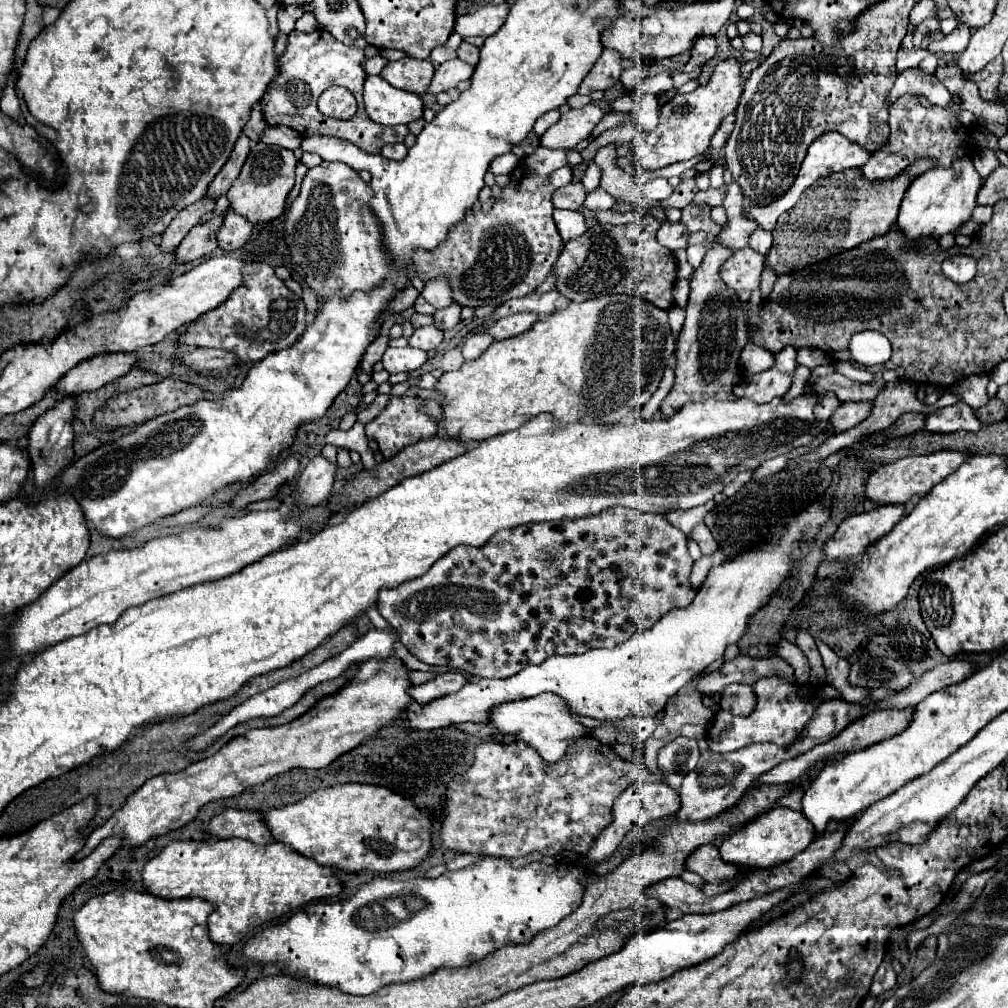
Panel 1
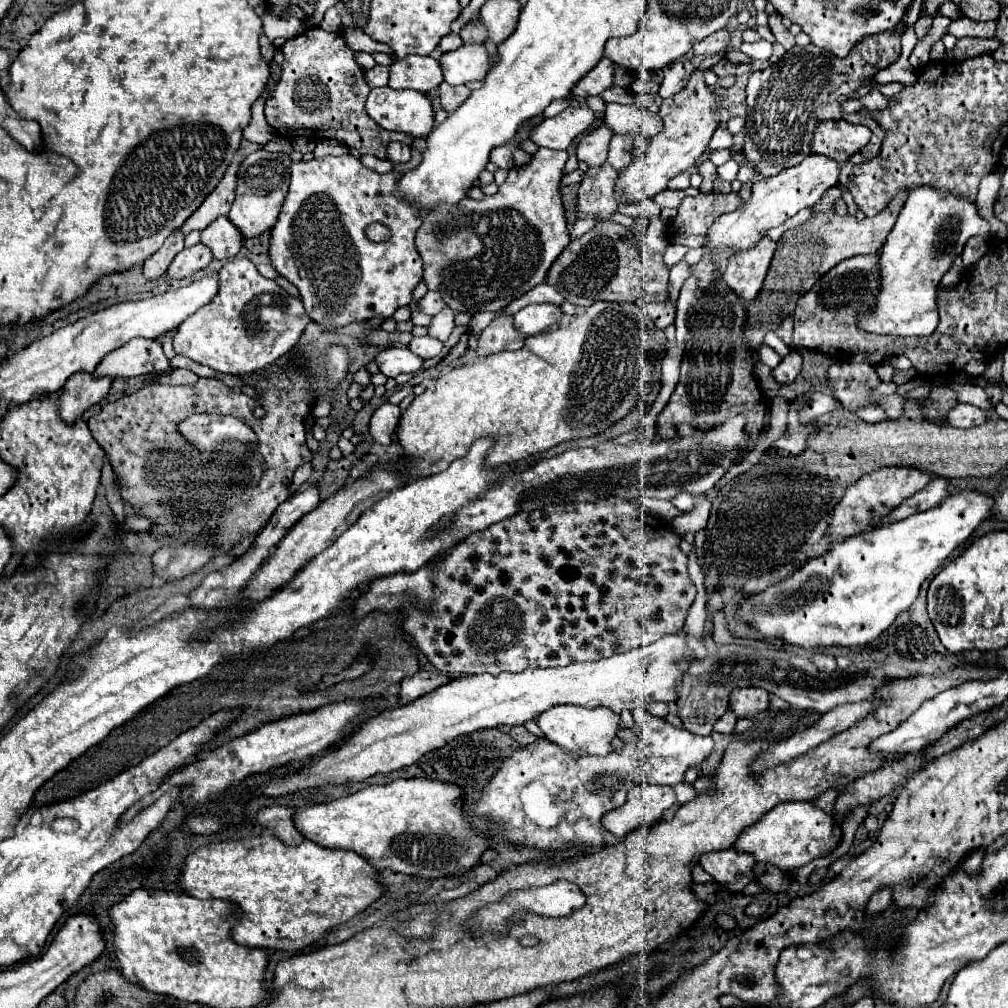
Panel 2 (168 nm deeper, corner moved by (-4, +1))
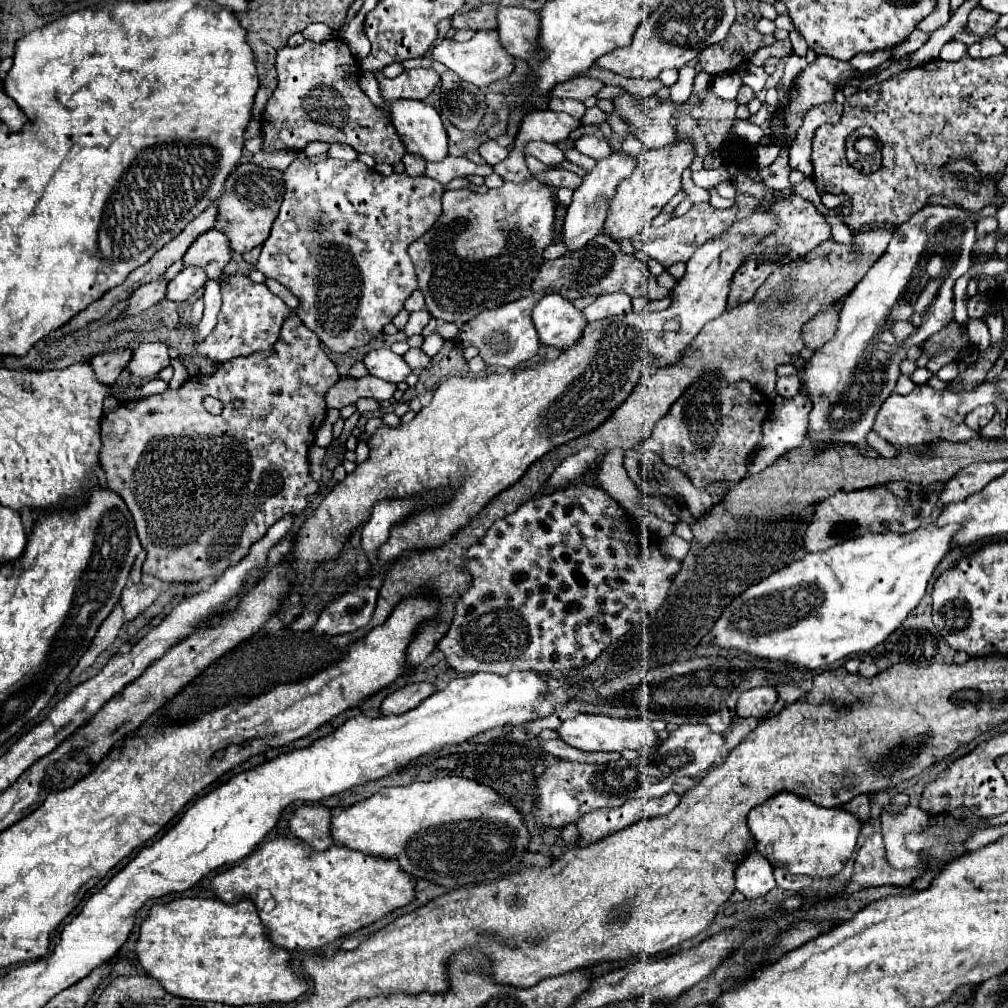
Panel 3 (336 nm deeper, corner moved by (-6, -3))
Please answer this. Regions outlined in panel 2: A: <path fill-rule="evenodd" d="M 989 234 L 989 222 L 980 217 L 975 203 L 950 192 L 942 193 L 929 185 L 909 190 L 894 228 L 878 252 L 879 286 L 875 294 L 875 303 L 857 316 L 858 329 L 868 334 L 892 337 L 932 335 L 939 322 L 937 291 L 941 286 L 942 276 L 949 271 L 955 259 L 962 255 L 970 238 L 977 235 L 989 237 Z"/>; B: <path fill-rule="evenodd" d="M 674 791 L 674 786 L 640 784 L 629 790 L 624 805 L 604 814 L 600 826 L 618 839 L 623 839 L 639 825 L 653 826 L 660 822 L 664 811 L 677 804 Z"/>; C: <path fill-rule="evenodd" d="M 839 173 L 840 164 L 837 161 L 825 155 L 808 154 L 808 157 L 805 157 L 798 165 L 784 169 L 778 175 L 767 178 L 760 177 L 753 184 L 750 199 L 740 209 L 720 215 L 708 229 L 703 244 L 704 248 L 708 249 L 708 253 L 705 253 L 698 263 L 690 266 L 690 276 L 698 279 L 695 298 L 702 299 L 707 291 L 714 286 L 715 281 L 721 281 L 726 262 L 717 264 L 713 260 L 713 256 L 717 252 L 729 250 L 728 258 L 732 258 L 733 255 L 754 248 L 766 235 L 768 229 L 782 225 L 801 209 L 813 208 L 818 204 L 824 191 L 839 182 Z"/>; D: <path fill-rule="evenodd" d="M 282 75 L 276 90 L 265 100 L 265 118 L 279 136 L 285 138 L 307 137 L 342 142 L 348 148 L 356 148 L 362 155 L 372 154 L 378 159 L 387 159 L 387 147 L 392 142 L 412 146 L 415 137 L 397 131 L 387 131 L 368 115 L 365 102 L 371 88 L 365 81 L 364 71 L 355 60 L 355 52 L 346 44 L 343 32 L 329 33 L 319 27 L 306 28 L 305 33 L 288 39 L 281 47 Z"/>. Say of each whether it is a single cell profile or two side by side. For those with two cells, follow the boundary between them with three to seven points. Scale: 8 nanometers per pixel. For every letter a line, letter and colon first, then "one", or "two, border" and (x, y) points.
A: one
B: one
C: one
D: one

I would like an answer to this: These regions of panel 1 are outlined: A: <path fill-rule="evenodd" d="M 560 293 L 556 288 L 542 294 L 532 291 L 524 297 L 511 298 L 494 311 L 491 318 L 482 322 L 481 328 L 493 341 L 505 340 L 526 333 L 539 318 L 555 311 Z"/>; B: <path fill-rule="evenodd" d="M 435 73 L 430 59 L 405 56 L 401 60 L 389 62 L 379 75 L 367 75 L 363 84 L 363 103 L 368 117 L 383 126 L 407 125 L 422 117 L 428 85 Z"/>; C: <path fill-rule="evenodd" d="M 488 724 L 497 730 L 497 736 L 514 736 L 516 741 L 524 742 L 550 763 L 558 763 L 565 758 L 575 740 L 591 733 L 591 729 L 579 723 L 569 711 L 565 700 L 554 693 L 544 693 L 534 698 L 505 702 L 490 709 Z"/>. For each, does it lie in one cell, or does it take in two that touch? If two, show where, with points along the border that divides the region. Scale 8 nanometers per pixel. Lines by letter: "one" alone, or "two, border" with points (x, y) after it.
A: two, border (540, 317), (531, 311), (511, 313), (500, 317), (484, 330)
B: two, border (379, 75), (383, 76), (395, 87), (411, 91), (422, 97)
C: one

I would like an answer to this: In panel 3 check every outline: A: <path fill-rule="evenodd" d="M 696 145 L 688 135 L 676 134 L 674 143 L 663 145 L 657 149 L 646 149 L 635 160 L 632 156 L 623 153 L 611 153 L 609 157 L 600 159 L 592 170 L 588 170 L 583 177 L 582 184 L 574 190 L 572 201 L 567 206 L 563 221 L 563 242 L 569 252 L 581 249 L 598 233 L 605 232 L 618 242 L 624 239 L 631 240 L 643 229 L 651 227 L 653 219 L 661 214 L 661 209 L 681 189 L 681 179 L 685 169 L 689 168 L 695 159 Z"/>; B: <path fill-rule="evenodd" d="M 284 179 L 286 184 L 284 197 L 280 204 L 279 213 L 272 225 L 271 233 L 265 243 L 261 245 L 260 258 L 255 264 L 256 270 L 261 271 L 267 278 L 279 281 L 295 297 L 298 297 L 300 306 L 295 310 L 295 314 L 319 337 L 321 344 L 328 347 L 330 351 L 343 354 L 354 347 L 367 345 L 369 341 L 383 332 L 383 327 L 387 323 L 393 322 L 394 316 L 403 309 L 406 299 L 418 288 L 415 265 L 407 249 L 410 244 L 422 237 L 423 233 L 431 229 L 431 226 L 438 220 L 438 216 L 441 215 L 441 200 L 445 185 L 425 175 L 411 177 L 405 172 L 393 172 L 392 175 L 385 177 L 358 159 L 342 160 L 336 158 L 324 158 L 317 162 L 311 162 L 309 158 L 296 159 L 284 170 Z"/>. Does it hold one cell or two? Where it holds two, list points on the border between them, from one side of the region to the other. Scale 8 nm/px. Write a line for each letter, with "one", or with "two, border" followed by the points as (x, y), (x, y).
A: two, border (635, 160), (632, 171), (616, 187), (615, 194), (609, 203), (603, 231)
B: one

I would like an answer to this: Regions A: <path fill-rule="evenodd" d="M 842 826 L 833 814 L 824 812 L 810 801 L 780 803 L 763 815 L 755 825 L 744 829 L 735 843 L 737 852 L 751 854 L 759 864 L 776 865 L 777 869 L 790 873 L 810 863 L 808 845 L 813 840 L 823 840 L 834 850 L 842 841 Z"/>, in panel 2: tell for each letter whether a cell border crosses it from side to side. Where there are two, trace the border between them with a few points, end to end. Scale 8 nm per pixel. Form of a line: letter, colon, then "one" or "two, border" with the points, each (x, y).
A: one

